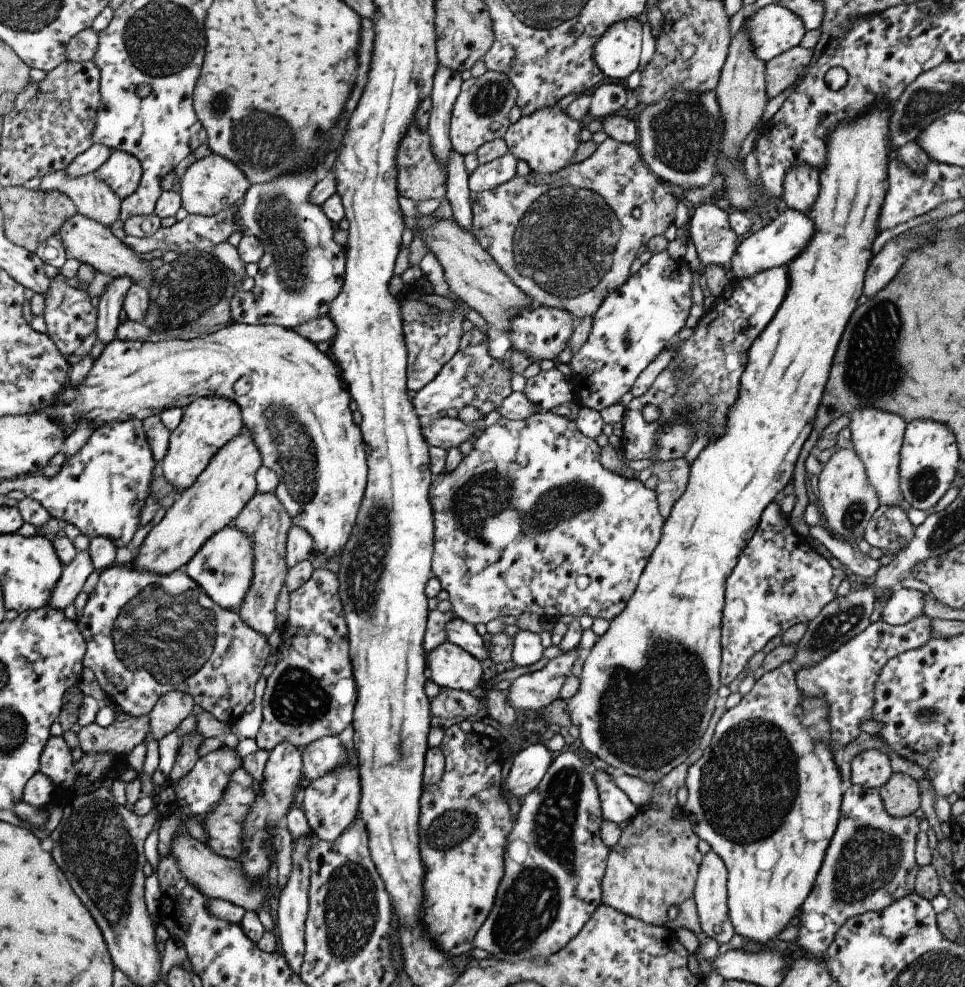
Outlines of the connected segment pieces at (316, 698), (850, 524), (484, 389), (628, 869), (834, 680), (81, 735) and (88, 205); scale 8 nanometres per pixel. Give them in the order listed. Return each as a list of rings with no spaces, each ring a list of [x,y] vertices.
[[[333,567],[313,569],[311,576],[289,594],[288,616],[280,628],[280,646],[276,650],[275,666],[266,678],[262,694],[262,720],[255,740],[257,750],[271,752],[276,744],[287,742],[295,748],[307,746],[321,736],[335,736],[352,724],[356,699],[355,681],[348,655],[347,627],[343,605],[337,594],[337,577]]]
[[[836,448],[827,462],[822,464],[817,483],[817,502],[821,506],[825,526],[833,536],[843,538],[851,544],[862,538],[871,515],[880,503],[867,480],[863,462],[853,448]]]
[[[472,327],[471,330],[462,332],[453,358],[443,365],[433,380],[415,392],[415,396],[411,398],[411,406],[417,418],[426,420],[435,417],[441,410],[458,410],[463,406],[473,406],[485,415],[495,410],[497,404],[501,404],[501,400],[511,394],[509,378],[512,372],[505,368],[498,358],[489,356],[487,343],[487,335],[479,328]]]
[[[685,763],[678,764],[652,787],[650,801],[644,807],[637,809],[638,813],[620,830],[618,841],[608,848],[606,865],[600,882],[601,903],[645,924],[665,924],[668,921],[666,912],[671,906],[678,907],[683,900],[692,898],[702,856],[697,849],[699,838],[695,836],[691,823],[684,817],[681,808],[679,814],[681,818],[678,820],[673,818],[677,806],[675,792],[683,786],[687,768],[688,765]]]
[[[925,614],[899,626],[889,626],[884,621],[869,623],[863,632],[853,636],[817,664],[799,668],[794,672],[797,688],[799,692],[803,692],[805,698],[819,698],[825,700],[829,706],[829,748],[835,759],[851,740],[857,738],[860,733],[859,726],[865,720],[871,719],[873,688],[883,664],[902,652],[921,648],[931,639],[930,624],[931,619]]]
[[[148,715],[131,717],[123,722],[113,721],[106,727],[96,723],[81,728],[76,734],[79,748],[83,754],[111,752],[113,756],[123,757],[132,748],[143,742],[149,730]]]
[[[63,171],[42,176],[39,191],[57,191],[71,199],[77,213],[109,228],[118,219],[120,198],[95,173],[71,178]]]

